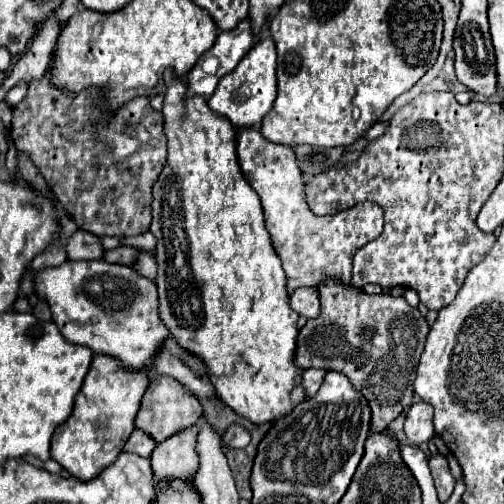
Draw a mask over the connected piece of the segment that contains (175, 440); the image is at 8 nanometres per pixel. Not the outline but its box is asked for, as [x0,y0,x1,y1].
[151,424,199,482]

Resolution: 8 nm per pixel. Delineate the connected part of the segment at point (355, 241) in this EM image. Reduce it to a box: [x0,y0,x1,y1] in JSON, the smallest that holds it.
[237,128,383,290]

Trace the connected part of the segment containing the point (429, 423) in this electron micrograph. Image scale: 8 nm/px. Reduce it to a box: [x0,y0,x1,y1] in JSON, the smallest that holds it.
[405,402,435,444]

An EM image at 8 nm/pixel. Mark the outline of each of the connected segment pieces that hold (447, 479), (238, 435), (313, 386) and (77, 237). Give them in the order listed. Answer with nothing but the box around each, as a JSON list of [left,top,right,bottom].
[[429,454,455,502],[223,424,251,448],[303,368,329,398],[65,230,103,260]]

